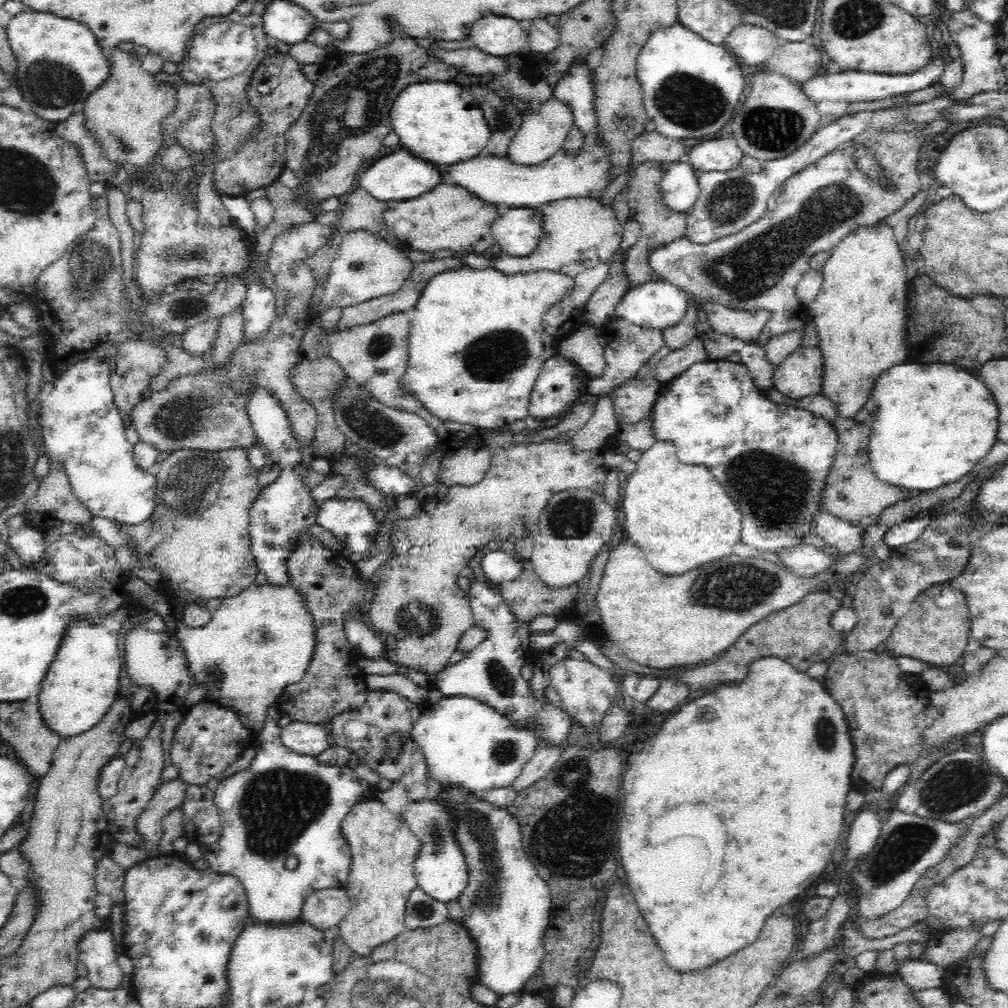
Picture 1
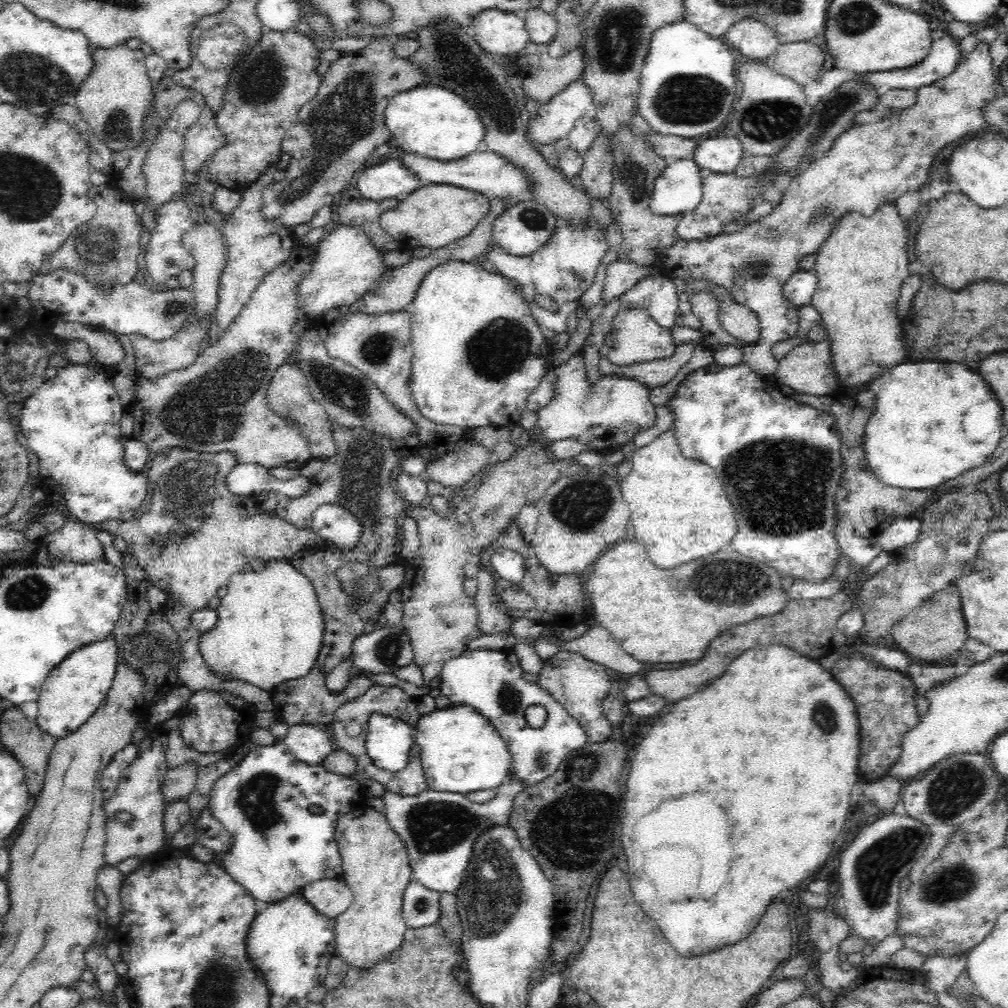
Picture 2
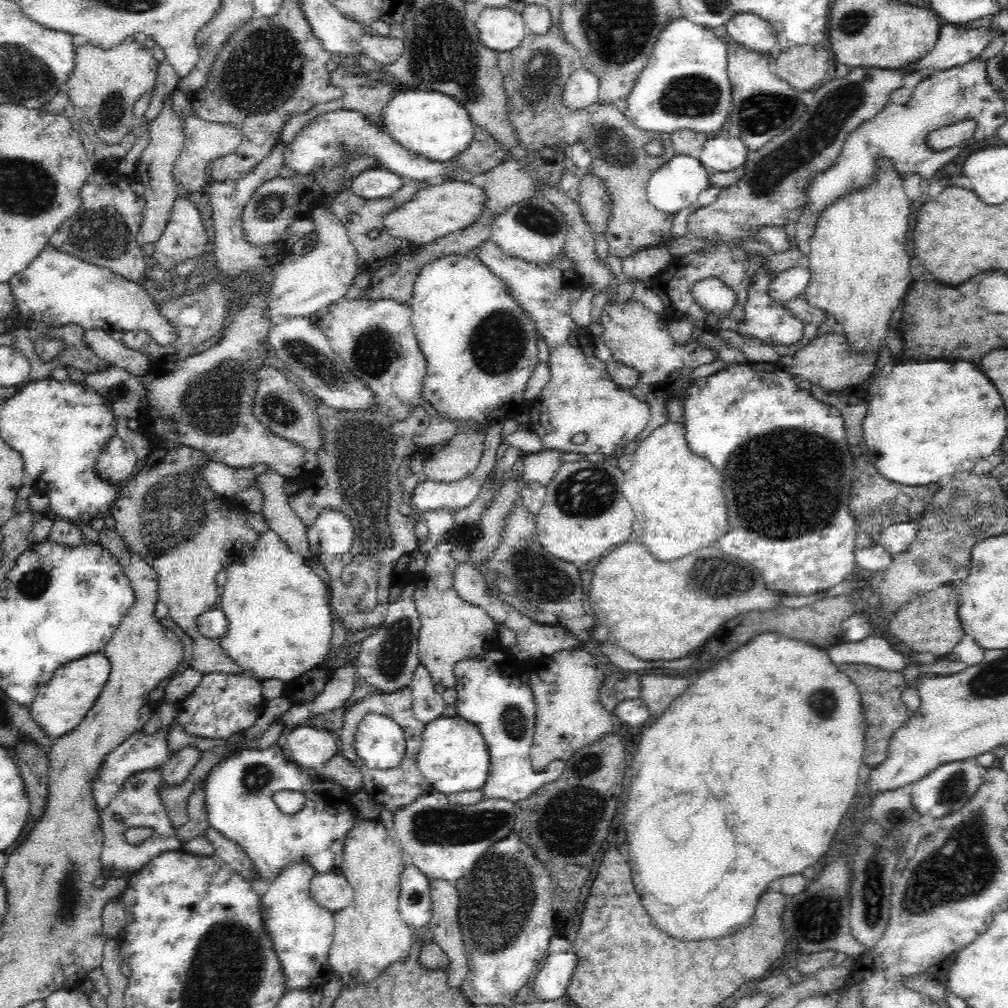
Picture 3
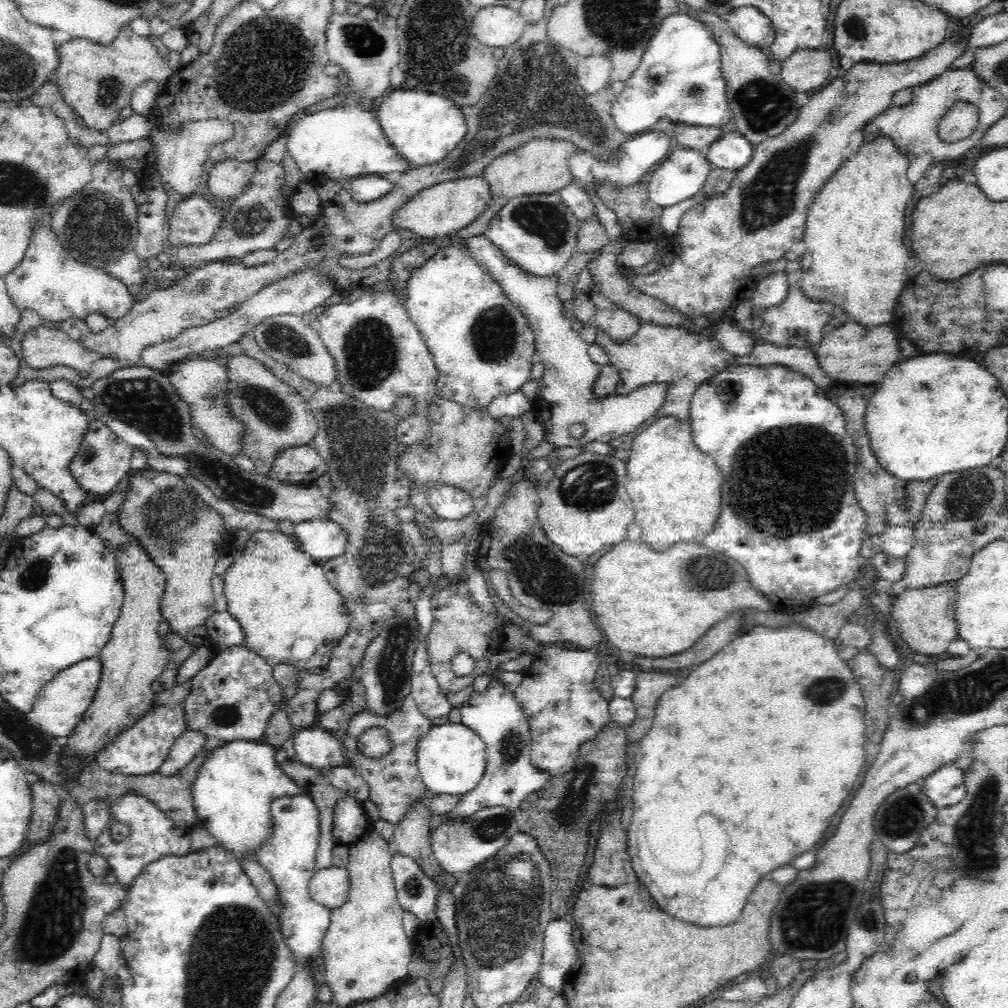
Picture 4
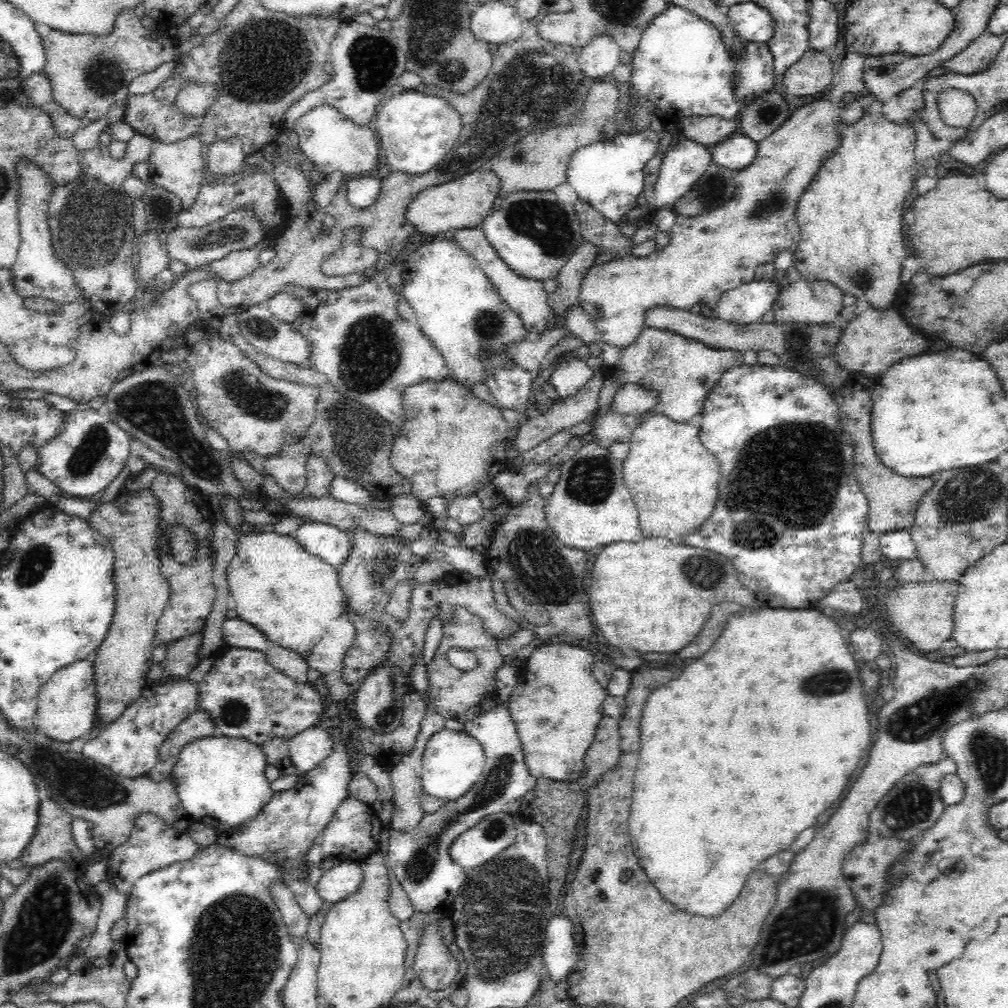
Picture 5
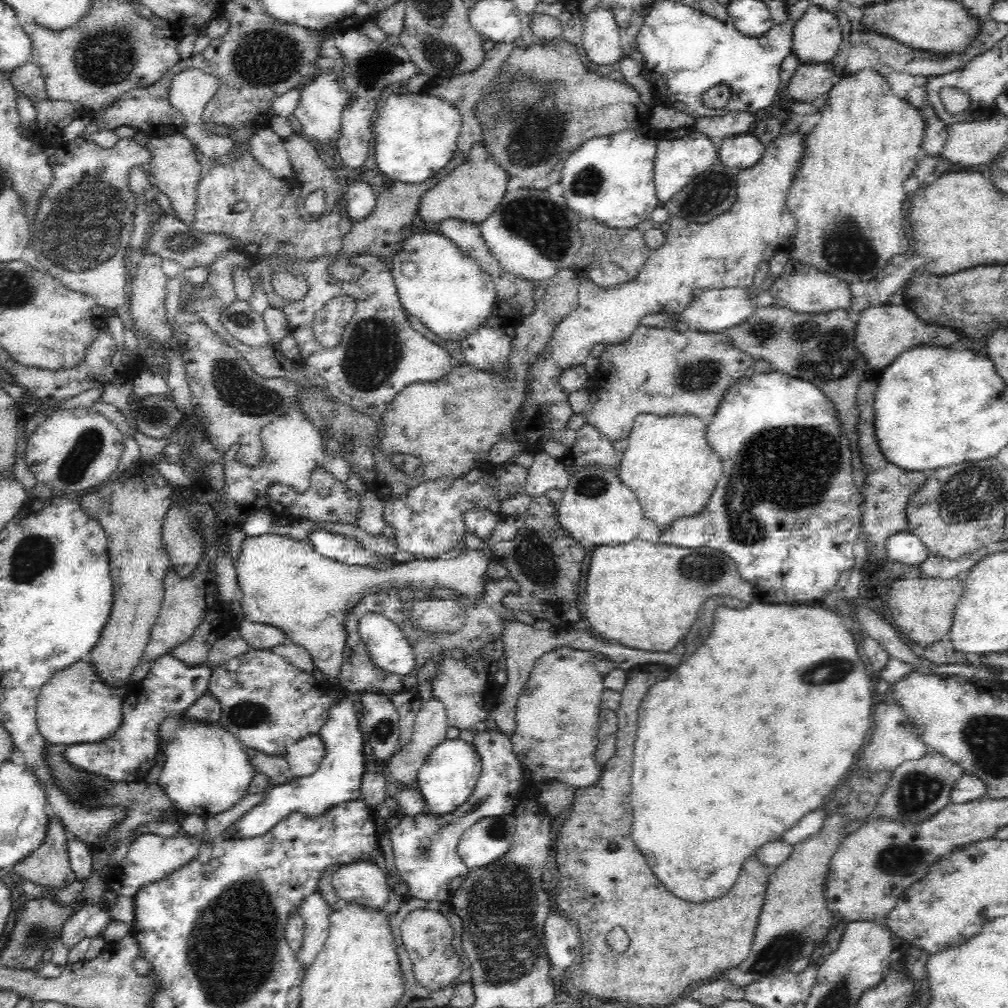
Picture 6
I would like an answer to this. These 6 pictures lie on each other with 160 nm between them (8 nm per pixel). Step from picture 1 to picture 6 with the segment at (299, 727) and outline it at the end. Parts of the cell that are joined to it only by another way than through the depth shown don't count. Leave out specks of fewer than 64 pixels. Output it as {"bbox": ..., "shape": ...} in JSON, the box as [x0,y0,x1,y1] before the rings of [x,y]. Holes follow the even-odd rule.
{"bbox":[282,734,325,777],"shape":[[[320,734],[311,735],[285,748],[282,755],[295,777],[310,776],[321,765],[325,746]]]}

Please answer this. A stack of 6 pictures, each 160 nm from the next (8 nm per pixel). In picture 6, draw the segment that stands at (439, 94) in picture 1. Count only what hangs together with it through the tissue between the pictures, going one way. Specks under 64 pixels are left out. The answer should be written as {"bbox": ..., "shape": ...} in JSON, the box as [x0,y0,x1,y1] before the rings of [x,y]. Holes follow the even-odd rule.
{"bbox":[374,92,462,184],"shape":[[[425,92],[389,96],[374,122],[376,164],[392,181],[419,184],[439,172],[454,155],[462,128],[456,108],[448,101]]]}

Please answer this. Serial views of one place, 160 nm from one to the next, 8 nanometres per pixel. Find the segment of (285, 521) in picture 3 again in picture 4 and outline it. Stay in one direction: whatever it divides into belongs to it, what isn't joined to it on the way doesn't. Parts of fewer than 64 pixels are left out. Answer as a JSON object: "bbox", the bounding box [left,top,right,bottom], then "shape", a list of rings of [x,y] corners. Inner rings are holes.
{"bbox":[226,355,318,476],"shape":[[[248,355],[226,358],[228,376],[227,402],[232,415],[241,420],[245,427],[243,452],[253,460],[255,472],[269,476],[276,452],[282,448],[311,444],[318,425],[310,410],[310,405],[295,388],[272,374],[267,366]]]}

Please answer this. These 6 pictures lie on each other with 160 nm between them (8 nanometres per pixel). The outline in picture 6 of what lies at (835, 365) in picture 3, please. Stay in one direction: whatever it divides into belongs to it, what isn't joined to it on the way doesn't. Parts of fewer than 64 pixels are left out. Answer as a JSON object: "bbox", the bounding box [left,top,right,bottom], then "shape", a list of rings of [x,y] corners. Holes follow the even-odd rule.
{"bbox":[854,304,938,373],"shape":[[[881,304],[862,310],[854,328],[854,348],[864,355],[868,368],[879,373],[911,347],[928,345],[930,338],[936,336],[936,330],[938,326],[928,326],[903,304]]]}

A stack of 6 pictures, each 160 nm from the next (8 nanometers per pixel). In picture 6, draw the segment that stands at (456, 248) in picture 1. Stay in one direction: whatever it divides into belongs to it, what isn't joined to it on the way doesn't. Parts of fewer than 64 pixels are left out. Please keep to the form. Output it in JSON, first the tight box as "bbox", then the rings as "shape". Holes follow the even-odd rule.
{"bbox":[417,144,509,225],"shape":[[[476,144],[469,161],[460,164],[440,184],[421,197],[417,214],[430,224],[440,224],[446,219],[460,219],[478,225],[498,208],[508,181],[509,175],[488,154],[485,146]]]}

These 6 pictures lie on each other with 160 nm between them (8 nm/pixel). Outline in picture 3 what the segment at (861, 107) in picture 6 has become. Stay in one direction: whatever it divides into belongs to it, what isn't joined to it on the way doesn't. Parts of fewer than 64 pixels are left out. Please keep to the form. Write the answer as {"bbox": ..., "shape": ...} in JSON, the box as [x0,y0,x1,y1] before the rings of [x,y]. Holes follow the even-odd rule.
{"bbox":[804,159,912,356],"shape":[[[880,159],[876,171],[877,179],[868,188],[840,196],[819,216],[814,236],[809,240],[812,246],[809,270],[811,278],[804,297],[808,304],[834,316],[838,331],[844,335],[846,344],[852,351],[880,353],[885,345],[890,356],[898,356],[903,352],[903,342],[900,334],[890,328],[890,318],[902,295],[908,290],[908,284],[912,282],[908,274],[910,256],[906,254],[905,243],[911,202],[905,194],[903,180],[888,159]]]}

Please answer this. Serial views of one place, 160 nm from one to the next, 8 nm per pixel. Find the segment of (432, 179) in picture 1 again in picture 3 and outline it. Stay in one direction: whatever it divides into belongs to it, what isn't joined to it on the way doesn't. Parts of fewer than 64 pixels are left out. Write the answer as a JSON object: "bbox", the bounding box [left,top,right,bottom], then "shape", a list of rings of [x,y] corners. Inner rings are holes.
{"bbox":[351,166,403,200],"shape":[[[374,166],[357,175],[351,190],[366,200],[388,198],[403,186],[402,178],[385,168]]]}

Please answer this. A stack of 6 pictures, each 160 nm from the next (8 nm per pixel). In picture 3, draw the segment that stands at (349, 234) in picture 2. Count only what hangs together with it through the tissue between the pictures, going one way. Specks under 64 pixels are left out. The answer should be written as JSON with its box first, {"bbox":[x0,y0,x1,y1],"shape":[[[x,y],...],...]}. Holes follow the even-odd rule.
{"bbox":[267,206,362,318],"shape":[[[324,206],[311,210],[308,217],[315,222],[316,247],[304,255],[290,253],[273,268],[274,280],[268,292],[267,302],[269,318],[312,318],[318,311],[342,300],[354,286],[355,278],[362,272],[358,252],[349,241],[343,222],[330,214],[330,210],[326,210]]]}

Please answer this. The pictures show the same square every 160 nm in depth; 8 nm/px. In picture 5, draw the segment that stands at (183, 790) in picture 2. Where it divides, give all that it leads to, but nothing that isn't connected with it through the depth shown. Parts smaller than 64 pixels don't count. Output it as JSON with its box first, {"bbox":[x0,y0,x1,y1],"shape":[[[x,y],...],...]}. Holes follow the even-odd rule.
{"bbox":[147,709,217,782],"shape":[[[197,709],[194,714],[184,719],[180,726],[176,726],[176,729],[167,736],[164,744],[161,744],[159,759],[156,766],[150,772],[147,772],[148,777],[154,782],[168,779],[179,759],[181,750],[188,743],[215,734],[217,734],[217,731],[211,716],[202,709]]]}

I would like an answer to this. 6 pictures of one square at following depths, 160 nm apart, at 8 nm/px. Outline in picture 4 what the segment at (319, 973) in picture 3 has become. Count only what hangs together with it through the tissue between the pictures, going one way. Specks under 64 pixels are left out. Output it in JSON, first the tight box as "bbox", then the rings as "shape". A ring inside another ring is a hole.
{"bbox":[242,796,331,978],"shape":[[[282,796],[273,799],[271,804],[272,816],[272,836],[259,848],[252,853],[242,854],[243,858],[249,858],[253,862],[261,864],[271,875],[272,883],[278,889],[278,912],[276,919],[279,920],[280,933],[284,937],[284,941],[292,951],[297,968],[302,967],[310,973],[310,977],[315,978],[319,967],[312,966],[312,962],[318,958],[322,958],[323,938],[329,927],[329,918],[331,909],[327,909],[324,905],[318,904],[312,900],[309,893],[309,884],[312,878],[317,874],[318,867],[316,862],[316,850],[318,850],[318,810],[314,806],[314,802],[310,800],[310,796]]]}

